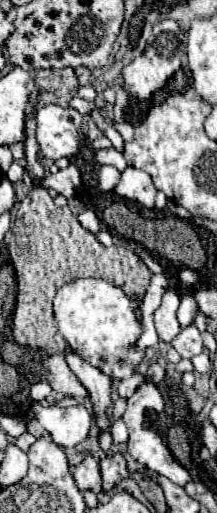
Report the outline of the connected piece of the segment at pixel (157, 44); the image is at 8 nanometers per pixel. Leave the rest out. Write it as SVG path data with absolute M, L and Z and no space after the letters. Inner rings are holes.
M163 20L163 22L155 24L153 36L151 36L145 52L137 60L133 60L129 66L123 68L125 90L141 100L147 100L153 92L163 88L165 82L181 68L181 58L185 54L185 46L187 46L185 34L181 32L181 28L177 26L175 20Z

